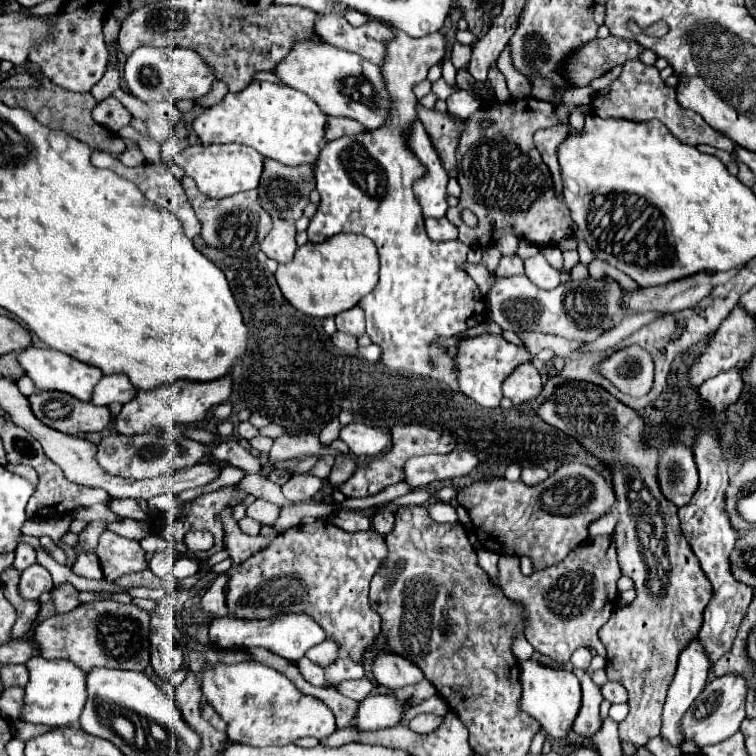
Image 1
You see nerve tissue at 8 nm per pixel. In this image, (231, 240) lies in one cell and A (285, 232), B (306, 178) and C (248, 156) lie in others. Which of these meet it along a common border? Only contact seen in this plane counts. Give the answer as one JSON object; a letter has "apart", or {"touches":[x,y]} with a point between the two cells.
{"A":{"touches":[267,234]},"B":{"touches":[261,205]},"C":{"touches":[210,196]}}

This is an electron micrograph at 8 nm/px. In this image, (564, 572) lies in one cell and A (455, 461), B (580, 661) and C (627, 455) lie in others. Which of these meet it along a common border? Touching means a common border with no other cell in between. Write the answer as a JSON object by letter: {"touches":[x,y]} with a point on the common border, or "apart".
{"A":"apart","B":{"touches":[575,650]},"C":{"touches":[601,627]}}

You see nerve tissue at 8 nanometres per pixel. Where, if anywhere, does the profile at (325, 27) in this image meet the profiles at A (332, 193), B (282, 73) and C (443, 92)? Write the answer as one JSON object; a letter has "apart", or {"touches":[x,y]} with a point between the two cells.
{"A":{"touches":[384,46]},"B":{"touches":[347,50]},"C":"apart"}

